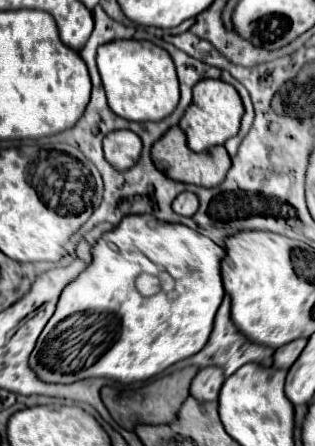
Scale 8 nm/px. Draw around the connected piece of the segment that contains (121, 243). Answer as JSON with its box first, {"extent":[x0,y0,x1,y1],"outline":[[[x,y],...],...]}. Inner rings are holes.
{"extent":[29,214,225,384],"outline":[[[133,214],[133,216],[125,216],[117,226],[115,230],[111,232],[105,232],[97,244],[91,248],[91,264],[75,278],[75,282],[67,284],[59,296],[59,302],[57,302],[57,308],[55,308],[55,314],[51,316],[51,320],[47,322],[47,326],[43,328],[39,340],[37,340],[37,346],[35,350],[31,352],[31,358],[29,358],[29,366],[33,368],[33,372],[45,380],[45,382],[61,382],[61,384],[71,384],[71,382],[77,382],[77,380],[83,380],[83,378],[91,378],[91,376],[105,376],[105,378],[113,378],[113,380],[119,380],[123,384],[131,384],[131,382],[139,382],[139,380],[149,380],[153,378],[155,374],[161,374],[165,368],[169,368],[171,364],[183,360],[183,358],[189,358],[193,354],[197,354],[209,340],[209,334],[213,330],[213,318],[215,318],[215,312],[223,300],[223,282],[221,282],[221,272],[219,272],[219,264],[221,264],[221,258],[223,258],[225,250],[217,244],[213,244],[207,236],[203,236],[201,232],[197,230],[191,230],[183,224],[169,224],[169,222],[163,222],[163,220],[157,220],[155,216],[149,216],[149,214]],[[141,272],[149,272],[153,276],[159,278],[161,282],[161,290],[159,294],[151,296],[151,298],[143,298],[137,290],[135,290],[135,278],[141,274]],[[77,312],[89,312],[89,328],[57,328],[59,322],[63,322],[65,318],[77,314]]]}

